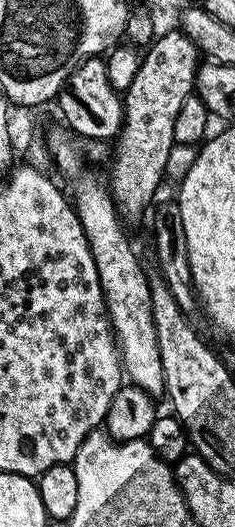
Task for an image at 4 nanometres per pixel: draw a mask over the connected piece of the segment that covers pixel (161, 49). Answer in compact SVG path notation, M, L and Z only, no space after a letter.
M180 31L164 33L144 50L139 71L135 71L131 87L124 90L125 118L121 132L115 138L115 152L108 166L107 188L113 194L113 204L125 223L141 221L144 217L146 220L155 191L166 176L168 155L175 144L175 115L179 115L183 99L195 93L199 68L199 51L195 43Z

